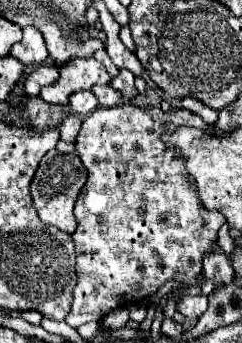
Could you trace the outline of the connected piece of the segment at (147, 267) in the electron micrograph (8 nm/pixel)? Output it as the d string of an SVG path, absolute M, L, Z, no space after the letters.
M116 105L116 107L98 107L94 113L90 113L90 117L84 119L82 131L76 137L76 153L82 159L84 167L88 169L88 183L82 189L78 201L76 201L76 221L78 221L78 229L72 235L74 245L76 245L76 275L78 275L78 285L74 287L74 303L70 313L66 315L66 323L70 327L80 327L88 321L96 321L100 323L102 317L106 317L112 309L128 305L128 303L136 303L136 301L144 301L146 297L154 295L166 281L176 279L180 283L196 283L198 273L202 271L202 259L204 253L212 249L214 241L216 241L216 233L218 229L226 223L226 217L222 217L222 213L214 213L210 209L202 209L202 201L198 201L198 195L194 193L194 185L190 185L190 181L186 181L186 161L182 161L182 157L174 157L174 145L166 145L162 141L162 133L172 133L178 127L198 127L204 133L214 135L214 127L206 125L202 121L202 117L186 111L186 109L174 109L174 111L162 111L160 107L136 107L136 105Z

